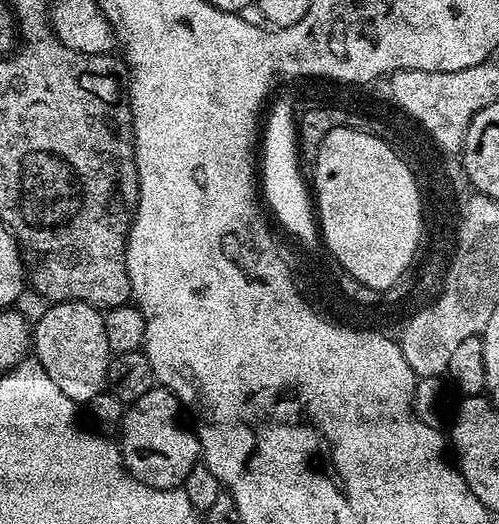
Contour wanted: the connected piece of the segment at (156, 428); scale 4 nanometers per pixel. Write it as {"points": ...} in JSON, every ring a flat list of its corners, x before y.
{"points":[[153,387,149,394,141,394,141,398,126,405,122,432,123,437,118,437,117,443,123,453,123,466,129,475,150,488,180,487,185,482,185,474,200,463,199,440,185,423,179,399,168,388]]}

